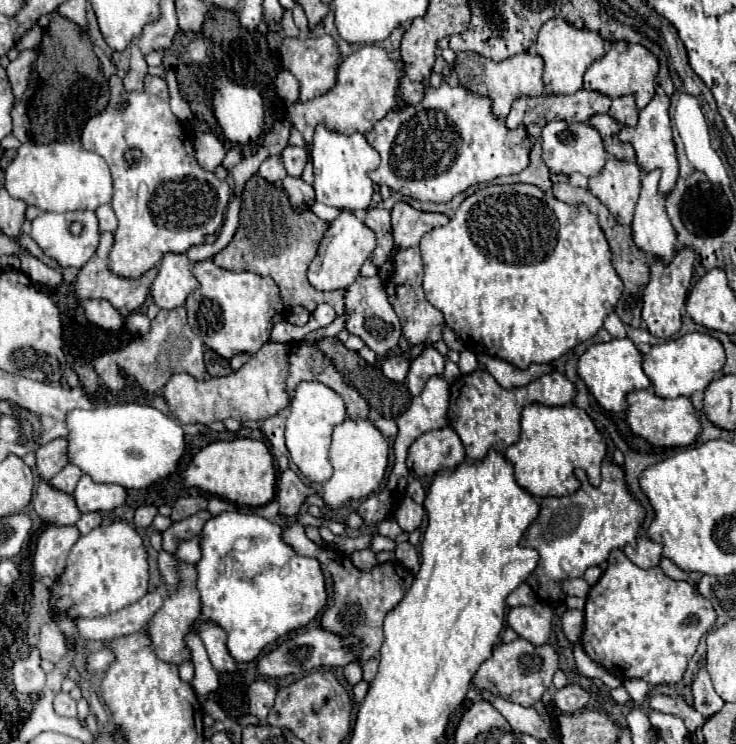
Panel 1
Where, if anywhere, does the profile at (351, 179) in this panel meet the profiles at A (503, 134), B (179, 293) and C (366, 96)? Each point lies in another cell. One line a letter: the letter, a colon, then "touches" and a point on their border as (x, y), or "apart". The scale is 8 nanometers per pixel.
A: touches (379, 159)
B: apart
C: touches (336, 131)

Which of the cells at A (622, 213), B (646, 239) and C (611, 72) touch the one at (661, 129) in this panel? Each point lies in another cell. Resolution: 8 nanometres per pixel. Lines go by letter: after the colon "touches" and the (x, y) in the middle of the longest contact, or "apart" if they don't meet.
A: touches (639, 166)
B: touches (659, 180)
C: touches (647, 103)

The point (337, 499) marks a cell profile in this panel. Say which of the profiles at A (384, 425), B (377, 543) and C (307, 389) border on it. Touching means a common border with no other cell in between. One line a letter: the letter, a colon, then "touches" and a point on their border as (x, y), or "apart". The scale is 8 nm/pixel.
A: touches (378, 430)
B: apart
C: touches (328, 452)

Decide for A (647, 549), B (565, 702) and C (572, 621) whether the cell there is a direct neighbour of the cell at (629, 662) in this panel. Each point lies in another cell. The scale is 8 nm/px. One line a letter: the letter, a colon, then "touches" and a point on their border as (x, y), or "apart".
A: touches (636, 564)
B: apart
C: touches (583, 627)

